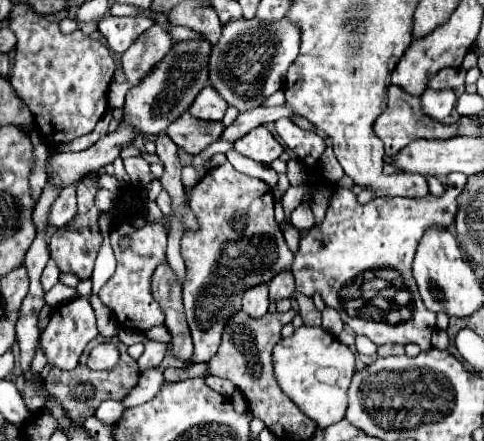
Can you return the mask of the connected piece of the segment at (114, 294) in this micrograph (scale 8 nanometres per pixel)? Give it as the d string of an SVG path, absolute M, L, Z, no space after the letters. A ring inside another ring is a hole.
M124 218L120 222L120 226L116 226L110 232L110 242L112 242L112 250L116 254L118 266L116 266L116 272L112 274L112 278L98 292L102 304L114 312L114 318L118 320L118 324L122 328L132 328L132 330L144 332L152 326L164 324L164 312L154 302L154 298L150 296L150 276L156 270L156 266L160 266L166 260L166 228L164 228L164 222L156 220L156 222L146 222L142 228L134 228L134 226L130 226L130 220ZM124 234L130 236L130 240L132 240L128 250L118 248L118 240Z

